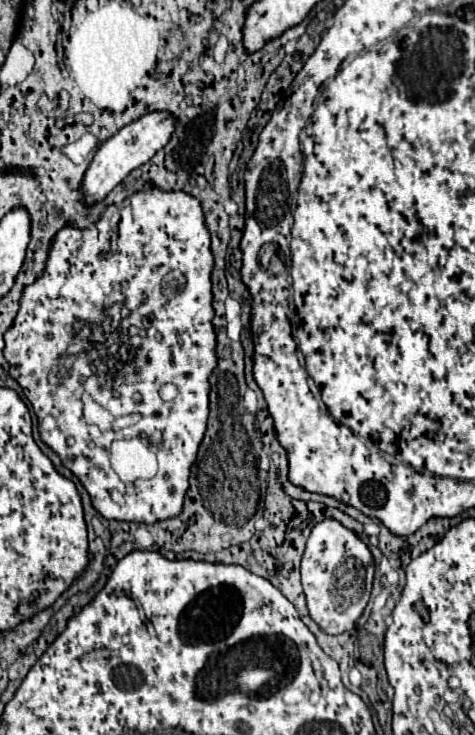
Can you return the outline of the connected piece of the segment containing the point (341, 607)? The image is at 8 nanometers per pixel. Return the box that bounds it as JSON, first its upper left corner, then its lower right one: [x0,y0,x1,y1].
[302,519,374,635]

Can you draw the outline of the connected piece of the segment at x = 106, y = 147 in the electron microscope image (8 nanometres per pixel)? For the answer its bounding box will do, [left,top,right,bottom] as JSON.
[82,111,176,205]

